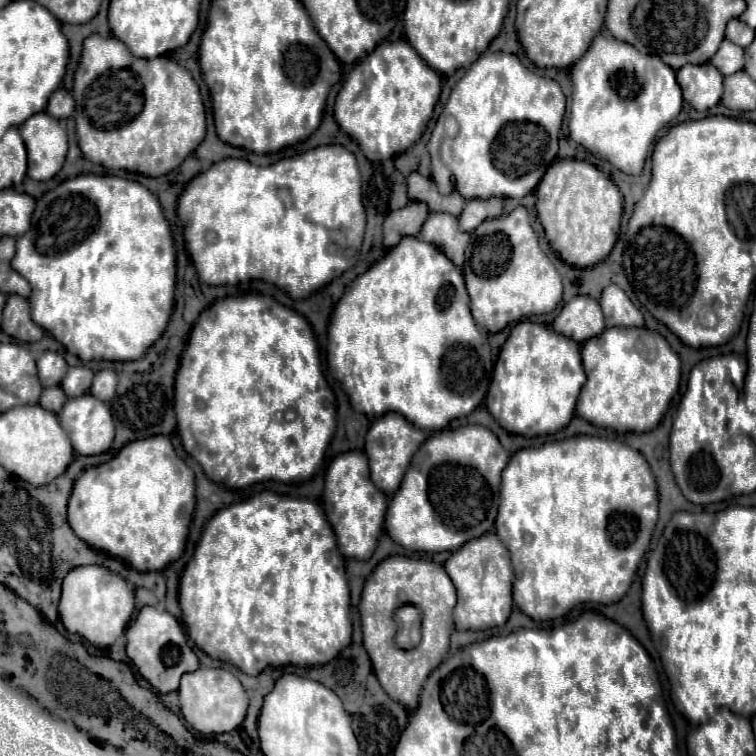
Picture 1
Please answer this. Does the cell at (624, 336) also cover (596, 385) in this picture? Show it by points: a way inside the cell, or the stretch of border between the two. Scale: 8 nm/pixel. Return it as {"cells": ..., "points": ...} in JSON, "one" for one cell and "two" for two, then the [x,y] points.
{"cells":"one","points":[[597,373]]}

